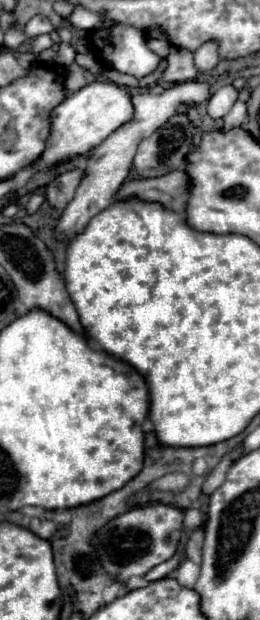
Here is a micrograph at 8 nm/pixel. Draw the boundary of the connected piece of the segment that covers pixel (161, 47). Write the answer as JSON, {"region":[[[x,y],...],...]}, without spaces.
{"region":[[[150,38],[150,40],[146,40],[146,44],[148,44],[148,48],[150,48],[152,52],[160,54],[162,58],[166,58],[168,52],[172,50],[172,46],[170,46],[168,40],[154,40],[154,38]]]}

